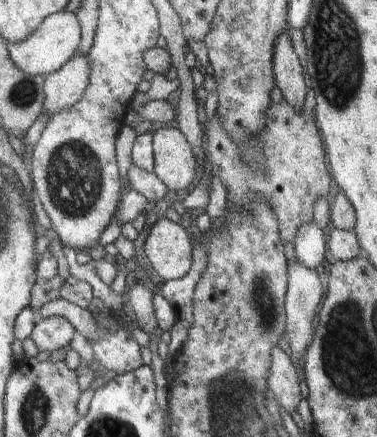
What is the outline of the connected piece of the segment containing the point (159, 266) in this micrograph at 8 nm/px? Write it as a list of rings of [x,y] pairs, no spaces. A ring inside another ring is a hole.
[[[166,217],[150,220],[143,246],[153,270],[165,281],[190,272],[193,242],[190,231],[181,224]]]

